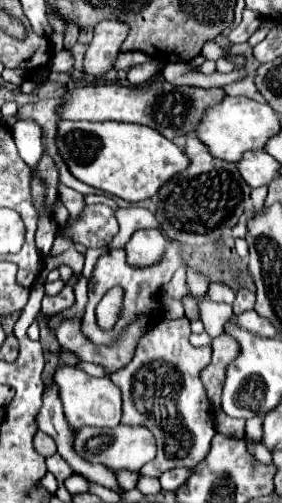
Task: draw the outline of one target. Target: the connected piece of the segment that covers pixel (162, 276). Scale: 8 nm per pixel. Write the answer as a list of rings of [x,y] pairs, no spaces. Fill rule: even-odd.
[[[171,241],[167,245],[167,251],[165,251],[165,257],[161,263],[153,265],[153,267],[147,267],[147,269],[135,269],[135,267],[129,267],[125,263],[125,251],[123,249],[109,249],[105,251],[97,263],[95,263],[95,269],[91,273],[91,279],[89,279],[89,299],[87,299],[87,307],[85,307],[85,315],[83,315],[83,333],[93,341],[93,343],[99,343],[99,345],[105,345],[105,343],[111,343],[113,339],[117,339],[117,335],[121,333],[121,329],[131,321],[135,319],[135,315],[143,313],[143,311],[149,311],[153,313],[157,307],[157,297],[155,297],[155,291],[161,289],[163,283],[167,283],[173,273],[183,265],[181,261],[181,245],[177,241]],[[113,287],[123,287],[125,291],[125,299],[123,299],[123,309],[119,311],[119,319],[115,323],[115,327],[111,329],[101,329],[97,325],[97,319],[95,319],[95,307],[97,303],[101,301],[101,297],[113,289]]]

